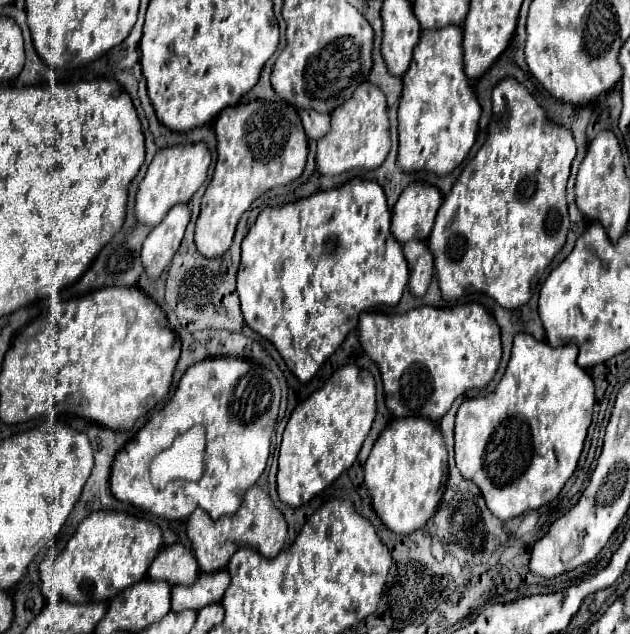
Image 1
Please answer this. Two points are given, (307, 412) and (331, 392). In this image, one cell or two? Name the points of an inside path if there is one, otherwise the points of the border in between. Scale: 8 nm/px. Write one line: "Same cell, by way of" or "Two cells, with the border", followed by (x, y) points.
Same cell, by way of (331, 403)

